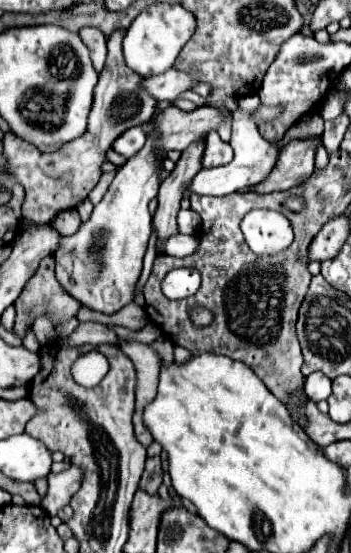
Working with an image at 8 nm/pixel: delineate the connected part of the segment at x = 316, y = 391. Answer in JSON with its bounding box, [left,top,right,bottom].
[305,371,331,403]

